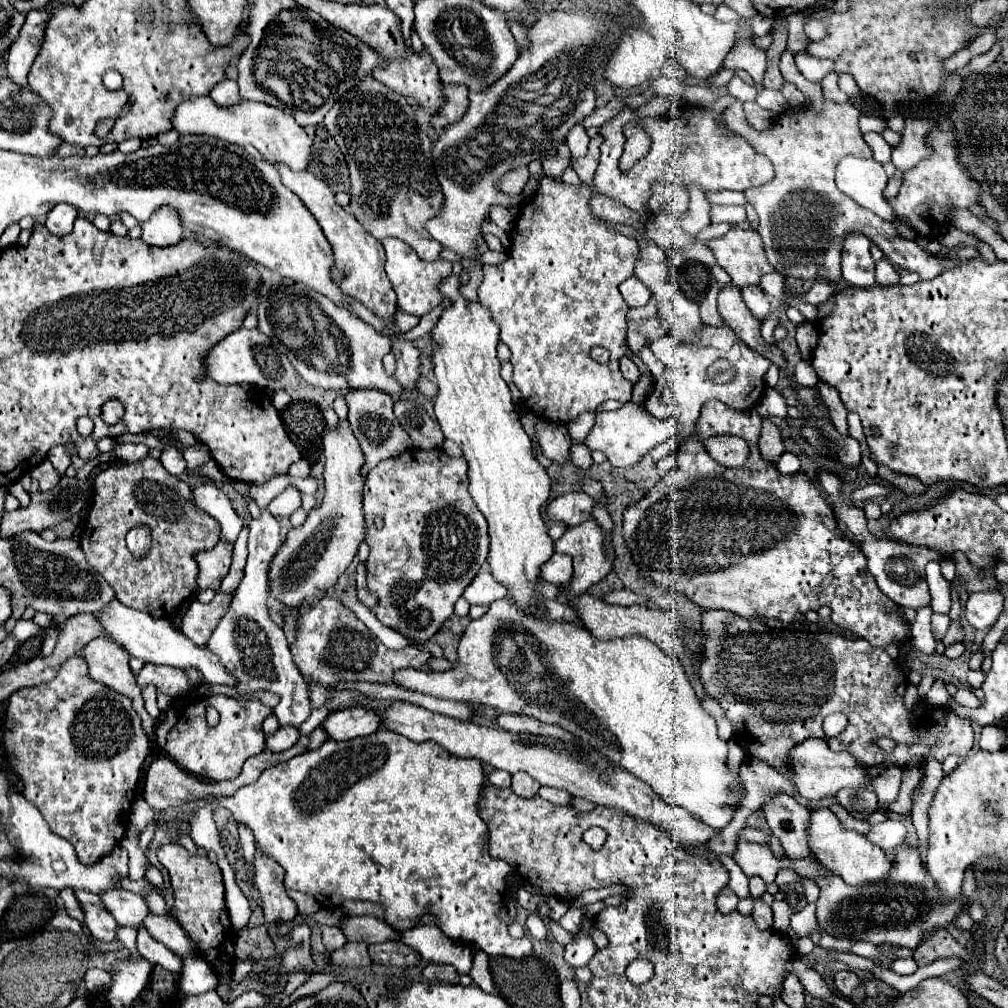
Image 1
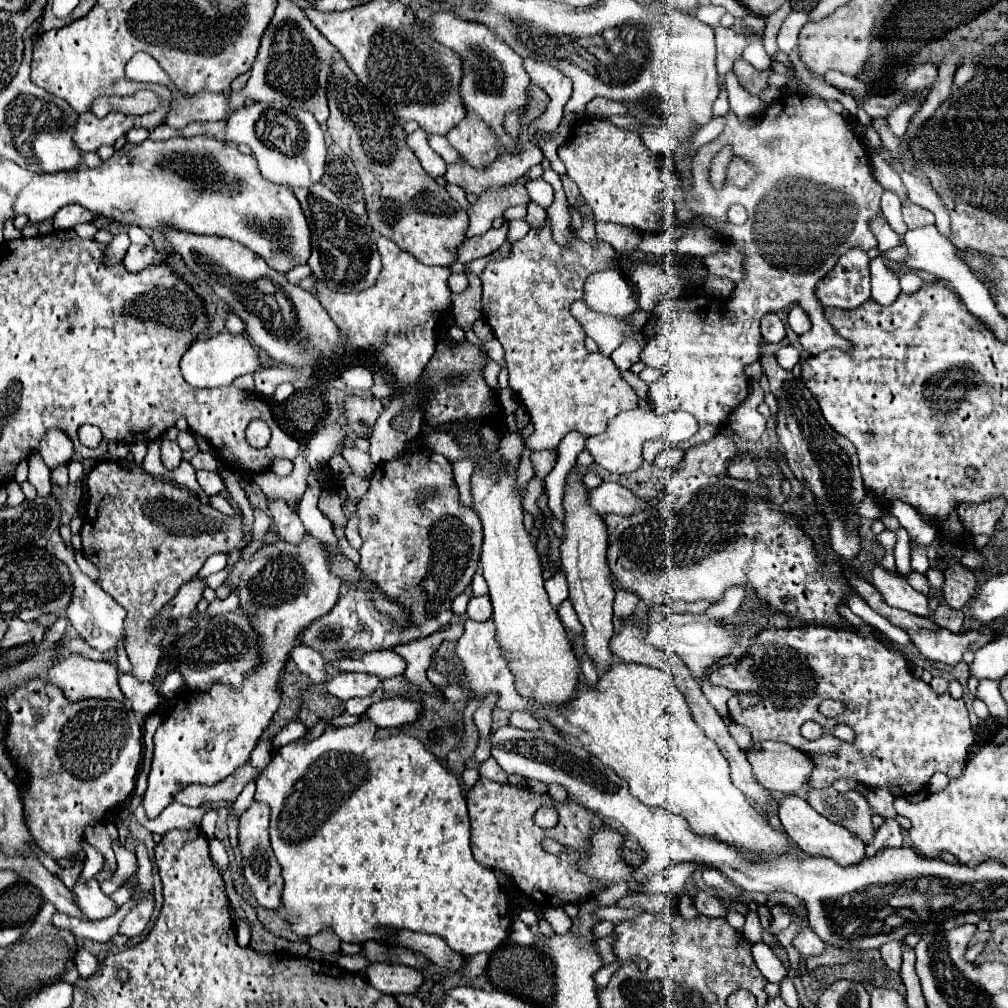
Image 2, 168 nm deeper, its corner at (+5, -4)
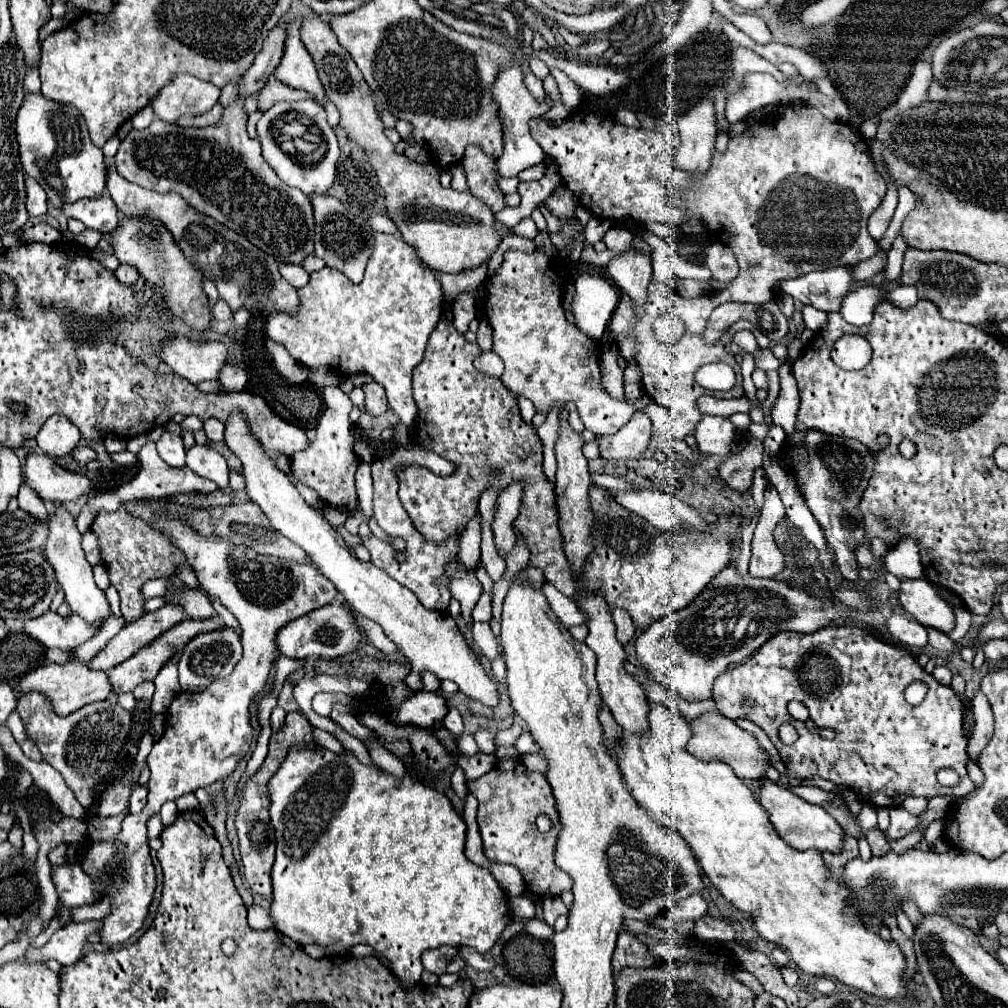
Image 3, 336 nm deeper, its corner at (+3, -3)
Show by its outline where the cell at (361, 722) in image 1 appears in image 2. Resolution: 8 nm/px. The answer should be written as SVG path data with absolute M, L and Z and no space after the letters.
M390 697L374 703L366 713L376 727L402 727L422 717L422 703L406 697Z

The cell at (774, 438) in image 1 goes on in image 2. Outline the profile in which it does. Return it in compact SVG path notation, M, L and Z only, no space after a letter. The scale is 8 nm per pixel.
M742 459L742 461L734 461L728 465L726 475L732 479L740 479L740 481L756 481L758 471L756 471L756 463L752 459Z

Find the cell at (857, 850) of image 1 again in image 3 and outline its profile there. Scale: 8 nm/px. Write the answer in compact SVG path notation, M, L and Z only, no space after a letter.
M764 782L760 790L760 804L770 814L770 822L778 830L778 834L788 842L792 848L798 850L818 850L818 852L842 852L844 850L844 830L838 826L838 822L824 812L824 808L810 804L790 792L788 788L776 784L776 782Z

